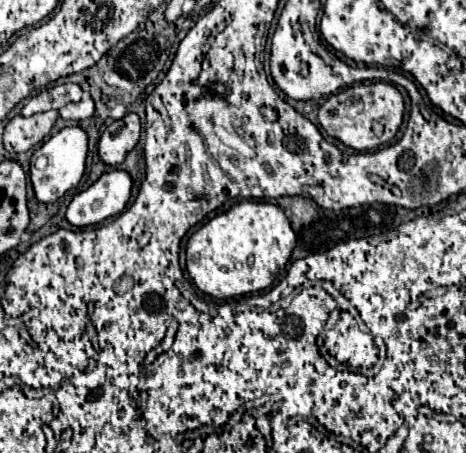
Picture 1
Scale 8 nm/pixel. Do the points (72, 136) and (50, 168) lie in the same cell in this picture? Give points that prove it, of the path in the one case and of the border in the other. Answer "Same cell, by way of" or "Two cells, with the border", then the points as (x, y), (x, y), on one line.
Same cell, by way of (59, 156)

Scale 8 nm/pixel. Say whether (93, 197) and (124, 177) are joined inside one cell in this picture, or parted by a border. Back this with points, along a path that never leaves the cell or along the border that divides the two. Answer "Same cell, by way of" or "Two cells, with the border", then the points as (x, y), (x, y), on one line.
Same cell, by way of (99, 184)

